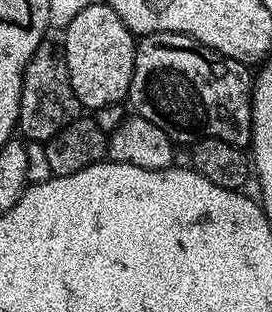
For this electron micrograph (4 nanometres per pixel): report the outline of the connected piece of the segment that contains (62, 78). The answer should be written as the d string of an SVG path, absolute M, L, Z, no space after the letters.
M44 40L36 48L32 60L22 73L22 91L20 92L20 112L18 113L17 133L27 143L45 144L52 140L68 124L72 124L83 113L76 92L72 92L72 80L68 76L68 64L63 47L51 40Z

